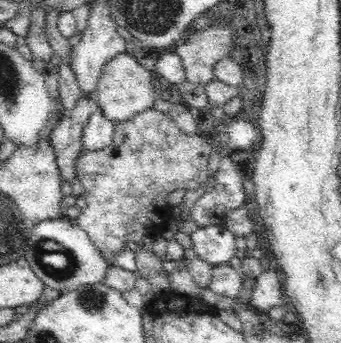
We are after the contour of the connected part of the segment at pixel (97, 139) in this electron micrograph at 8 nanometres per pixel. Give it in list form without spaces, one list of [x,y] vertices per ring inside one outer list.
[[[100,109],[90,115],[81,136],[80,156],[102,151],[112,145],[115,123],[110,122]]]

